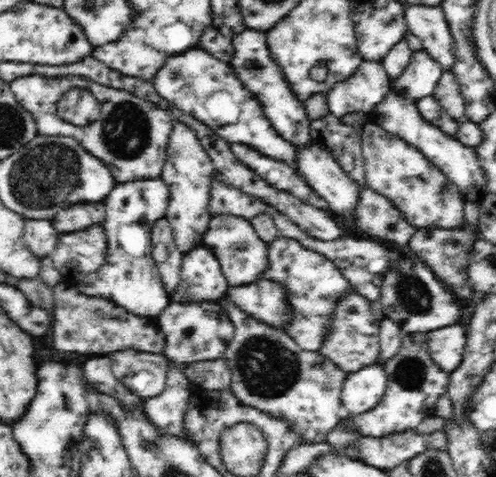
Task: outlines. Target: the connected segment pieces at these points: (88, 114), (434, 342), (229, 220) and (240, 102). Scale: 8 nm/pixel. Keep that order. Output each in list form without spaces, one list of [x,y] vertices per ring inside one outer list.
[[[73,89],[59,100],[58,115],[60,120],[74,124],[78,128],[87,128],[90,123],[100,118],[101,106],[90,92]]]
[[[457,323],[430,332],[431,359],[443,369],[452,372],[459,367],[467,347],[467,327]]]
[[[218,214],[210,219],[208,232],[201,240],[215,253],[216,260],[221,264],[222,272],[228,281],[228,286],[239,287],[262,279],[263,272],[268,268],[269,243],[260,240],[250,220],[242,216],[231,214]]]
[[[196,48],[183,53],[184,56],[172,55],[172,60],[163,64],[156,73],[152,84],[160,99],[196,117],[226,142],[246,144],[274,160],[292,165],[298,174],[297,147],[272,128],[268,117],[264,116],[263,105],[244,82],[236,78],[231,65],[204,49]]]

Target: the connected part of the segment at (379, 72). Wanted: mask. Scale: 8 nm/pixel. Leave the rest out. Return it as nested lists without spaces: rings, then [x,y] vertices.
[[[362,60],[350,78],[337,83],[327,94],[329,112],[336,118],[352,112],[369,114],[391,90],[392,82],[383,64]]]

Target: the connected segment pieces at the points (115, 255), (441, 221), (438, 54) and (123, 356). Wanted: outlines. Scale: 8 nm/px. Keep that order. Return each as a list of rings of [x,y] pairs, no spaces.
[[[161,177],[116,183],[103,200],[105,219],[102,226],[107,237],[105,263],[91,276],[77,277],[76,288],[86,296],[101,296],[136,316],[158,316],[171,302],[156,261],[152,256],[152,226],[165,216],[170,195]]]
[[[374,122],[362,126],[361,137],[365,188],[388,197],[410,225],[418,229],[450,229],[466,224],[463,192],[417,148]]]
[[[402,3],[402,6],[408,33],[422,41],[422,50],[440,63],[443,70],[451,70],[455,62],[455,44],[443,9],[424,4]]]
[[[124,349],[111,353],[109,357],[115,379],[132,394],[149,399],[166,388],[170,365],[162,353]]]

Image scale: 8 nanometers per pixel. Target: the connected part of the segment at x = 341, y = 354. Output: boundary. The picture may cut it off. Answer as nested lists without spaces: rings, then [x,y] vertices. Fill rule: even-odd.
[[[354,290],[339,300],[334,312],[330,332],[323,340],[319,353],[335,362],[348,374],[356,372],[368,364],[376,363],[380,352],[380,323],[378,315],[371,308],[371,302]]]

